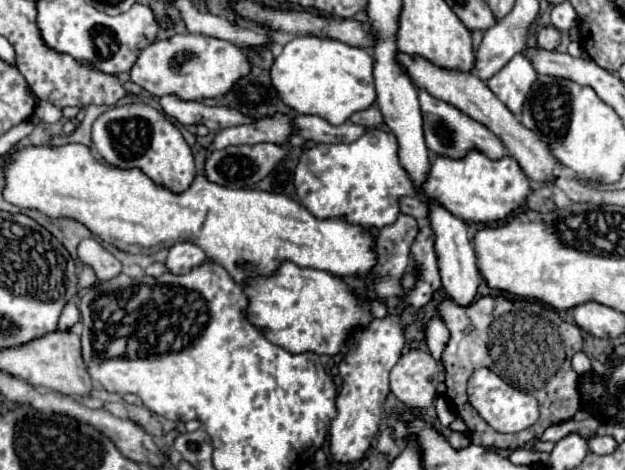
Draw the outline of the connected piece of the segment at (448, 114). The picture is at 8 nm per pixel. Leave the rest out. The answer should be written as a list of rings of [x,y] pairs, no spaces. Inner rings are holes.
[[[419,90],[419,100],[421,100],[421,114],[423,114],[425,144],[427,144],[431,154],[447,156],[447,158],[453,158],[453,160],[467,156],[471,150],[479,150],[491,160],[499,160],[499,158],[503,158],[507,154],[503,142],[485,124],[473,120],[471,116],[467,116],[459,108],[431,96],[425,90]]]

